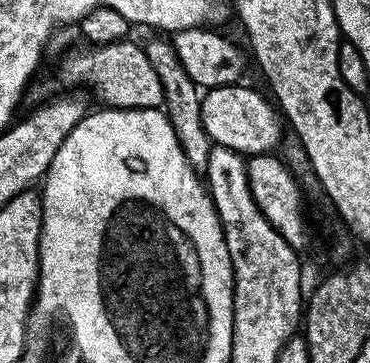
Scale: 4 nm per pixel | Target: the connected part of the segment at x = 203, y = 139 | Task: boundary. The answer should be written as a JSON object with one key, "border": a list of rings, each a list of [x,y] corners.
{"border":[[[171,41],[147,43],[146,51],[150,60],[150,68],[154,68],[158,80],[162,80],[162,92],[164,93],[162,109],[178,136],[178,144],[182,148],[190,168],[197,172],[207,171],[214,143],[202,124],[201,87],[196,86],[194,80],[190,80],[190,76],[186,76],[186,70],[182,68],[182,62],[178,60]]]}

